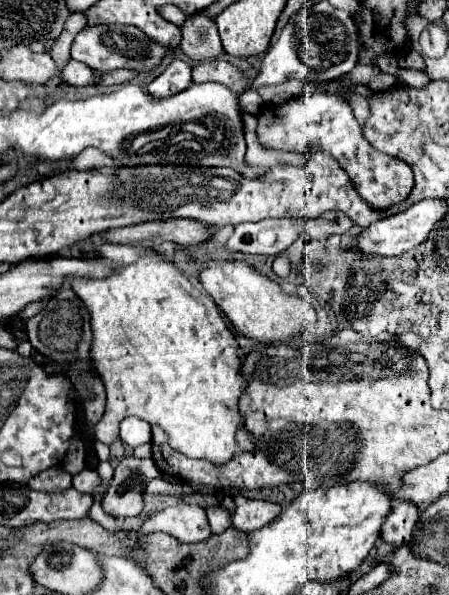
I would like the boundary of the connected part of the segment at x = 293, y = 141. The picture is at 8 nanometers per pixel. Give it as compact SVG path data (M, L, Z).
M309 93L309 95L293 97L285 103L275 105L275 107L263 105L259 115L257 115L257 121L259 121L257 137L265 149L279 149L279 151L291 151L291 153L307 155L307 151L311 151L313 145L319 145L323 149L323 153L327 153L335 161L339 161L339 165L349 173L351 181L357 185L359 195L377 209L389 209L391 205L405 201L413 189L413 171L403 161L389 157L385 153L379 153L375 147L371 147L371 143L367 143L367 139L363 139L363 129L355 121L353 109L345 97L331 95L331 93L329 95L327 93Z

